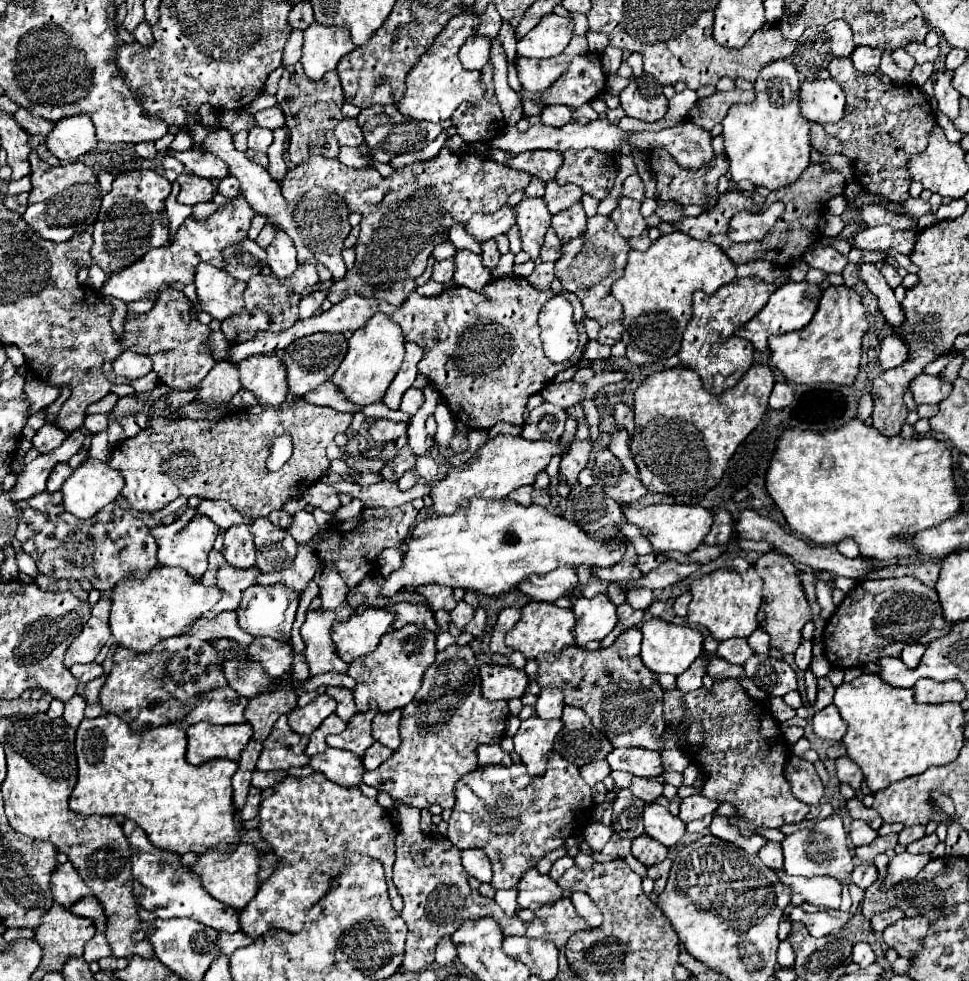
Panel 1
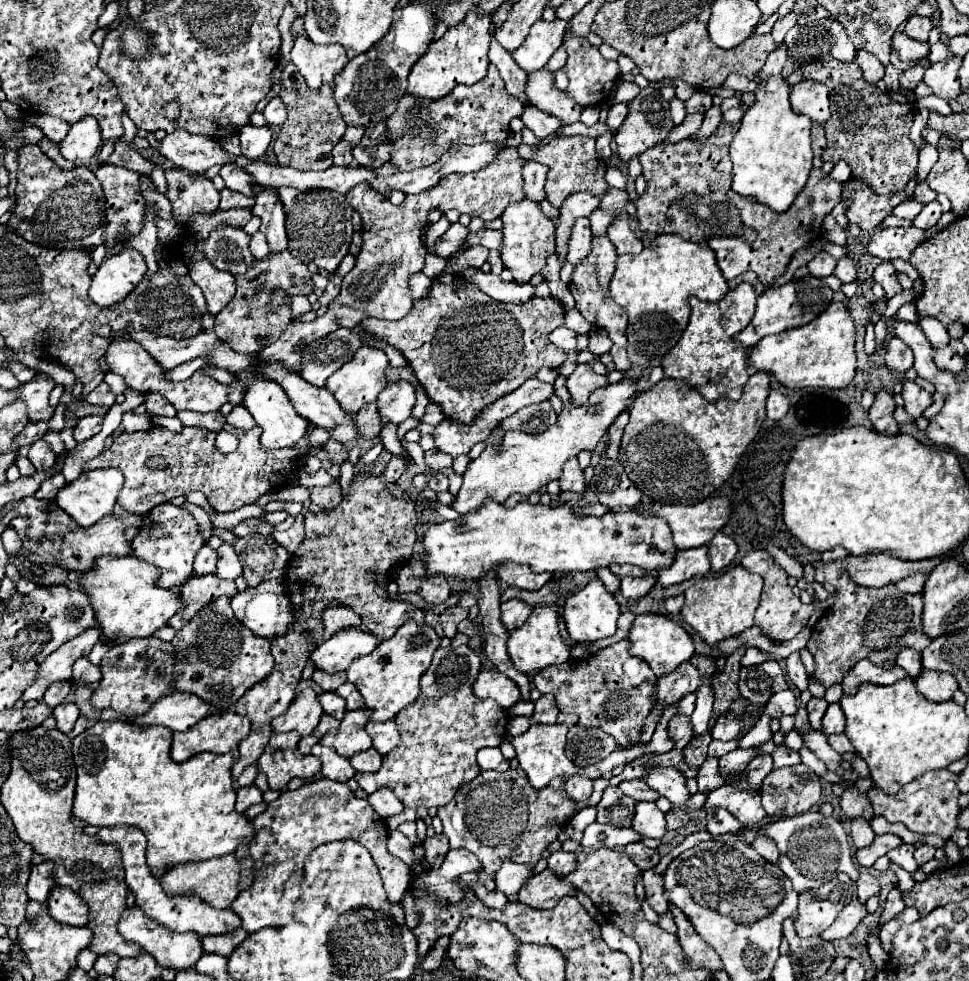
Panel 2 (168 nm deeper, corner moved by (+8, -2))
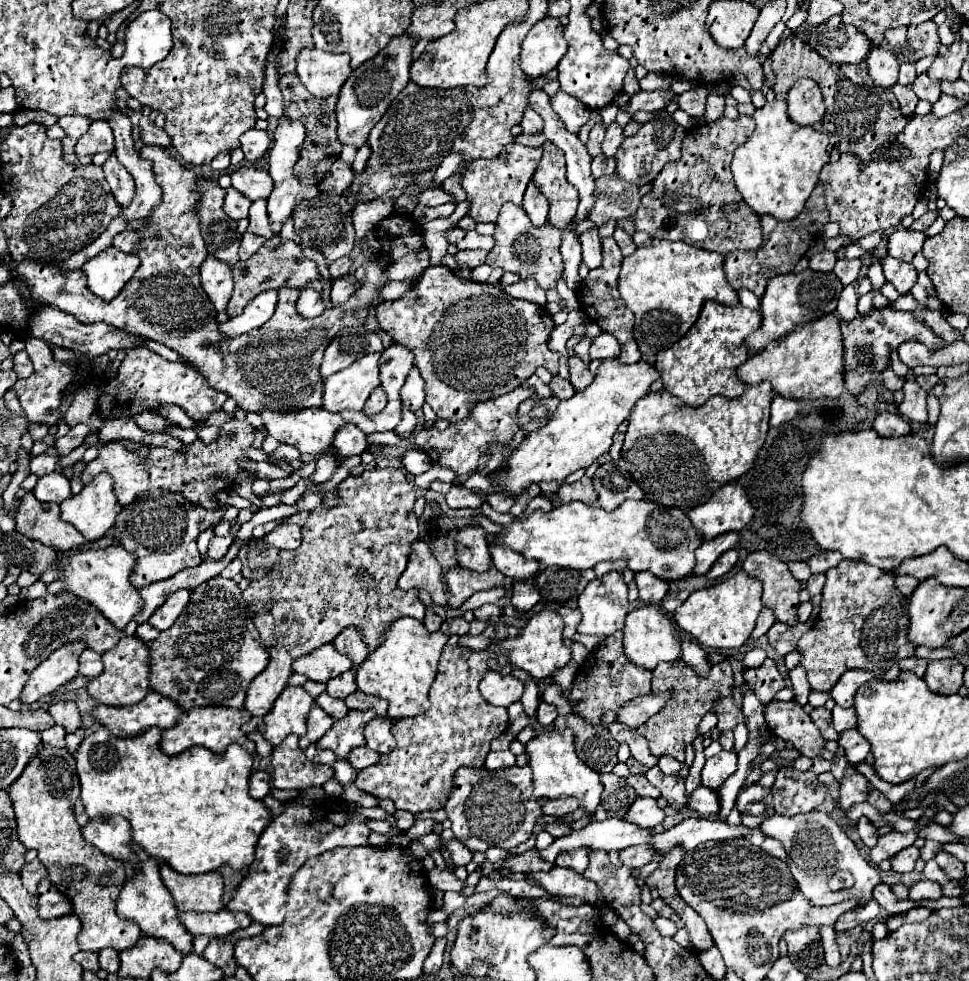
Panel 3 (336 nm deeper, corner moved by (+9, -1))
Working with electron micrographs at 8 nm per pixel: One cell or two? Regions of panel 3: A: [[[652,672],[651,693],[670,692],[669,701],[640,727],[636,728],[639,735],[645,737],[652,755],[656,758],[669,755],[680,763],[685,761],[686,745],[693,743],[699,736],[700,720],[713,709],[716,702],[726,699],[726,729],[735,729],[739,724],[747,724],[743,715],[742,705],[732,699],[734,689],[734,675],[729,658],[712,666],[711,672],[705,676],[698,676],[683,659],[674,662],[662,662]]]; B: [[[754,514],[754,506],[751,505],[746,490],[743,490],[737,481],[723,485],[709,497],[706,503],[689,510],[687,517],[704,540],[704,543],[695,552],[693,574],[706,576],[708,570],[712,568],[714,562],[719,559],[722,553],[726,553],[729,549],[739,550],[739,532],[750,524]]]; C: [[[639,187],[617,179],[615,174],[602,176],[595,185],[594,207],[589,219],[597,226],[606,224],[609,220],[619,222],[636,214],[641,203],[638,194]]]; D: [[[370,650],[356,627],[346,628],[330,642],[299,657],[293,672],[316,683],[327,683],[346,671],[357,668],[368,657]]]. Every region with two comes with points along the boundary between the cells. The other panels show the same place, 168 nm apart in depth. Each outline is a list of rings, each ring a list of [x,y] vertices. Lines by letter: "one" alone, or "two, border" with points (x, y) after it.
A: one
B: two, border (738, 532), (736, 530), (729, 530), (704, 540)
C: one
D: two, border (333, 642), (333, 646), (350, 659), (353, 667)

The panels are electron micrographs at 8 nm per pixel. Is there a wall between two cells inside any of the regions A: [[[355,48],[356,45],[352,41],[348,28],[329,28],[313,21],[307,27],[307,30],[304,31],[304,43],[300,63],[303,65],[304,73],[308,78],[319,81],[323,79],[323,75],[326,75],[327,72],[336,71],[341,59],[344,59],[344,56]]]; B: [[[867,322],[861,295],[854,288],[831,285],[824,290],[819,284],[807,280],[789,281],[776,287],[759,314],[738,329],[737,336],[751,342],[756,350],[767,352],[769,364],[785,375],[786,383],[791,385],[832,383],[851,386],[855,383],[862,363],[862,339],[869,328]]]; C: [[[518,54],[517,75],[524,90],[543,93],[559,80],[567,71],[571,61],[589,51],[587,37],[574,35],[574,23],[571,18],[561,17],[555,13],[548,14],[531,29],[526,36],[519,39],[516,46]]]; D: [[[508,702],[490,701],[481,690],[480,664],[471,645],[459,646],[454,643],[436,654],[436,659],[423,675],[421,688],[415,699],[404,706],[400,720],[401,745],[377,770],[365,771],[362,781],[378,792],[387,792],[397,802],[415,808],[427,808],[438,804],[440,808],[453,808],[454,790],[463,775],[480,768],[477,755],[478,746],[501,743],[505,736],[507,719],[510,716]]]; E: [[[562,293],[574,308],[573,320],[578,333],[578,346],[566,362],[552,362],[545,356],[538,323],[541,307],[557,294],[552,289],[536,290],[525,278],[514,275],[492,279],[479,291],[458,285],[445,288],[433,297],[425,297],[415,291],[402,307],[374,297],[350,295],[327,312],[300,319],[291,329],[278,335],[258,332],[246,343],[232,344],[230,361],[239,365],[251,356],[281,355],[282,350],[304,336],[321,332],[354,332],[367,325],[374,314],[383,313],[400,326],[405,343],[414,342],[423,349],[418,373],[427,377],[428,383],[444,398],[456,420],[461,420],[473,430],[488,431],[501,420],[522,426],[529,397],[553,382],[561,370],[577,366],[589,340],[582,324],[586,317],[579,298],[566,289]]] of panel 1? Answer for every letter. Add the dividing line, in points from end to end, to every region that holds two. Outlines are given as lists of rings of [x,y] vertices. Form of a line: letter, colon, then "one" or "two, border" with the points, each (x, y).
A: one
B: two, border (824, 290), (808, 322), (800, 329), (772, 334), (767, 339), (767, 351)
C: two, border (574, 35), (560, 53), (550, 58), (518, 57)
D: one
E: one

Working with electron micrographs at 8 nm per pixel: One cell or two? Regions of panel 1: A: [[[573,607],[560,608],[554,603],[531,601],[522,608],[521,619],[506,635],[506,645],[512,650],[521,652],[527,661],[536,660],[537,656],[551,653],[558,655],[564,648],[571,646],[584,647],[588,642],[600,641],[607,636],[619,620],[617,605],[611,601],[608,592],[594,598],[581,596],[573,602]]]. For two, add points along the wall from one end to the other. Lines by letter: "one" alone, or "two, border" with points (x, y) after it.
A: two, border (571, 609), (575, 619), (573, 633), (576, 644)

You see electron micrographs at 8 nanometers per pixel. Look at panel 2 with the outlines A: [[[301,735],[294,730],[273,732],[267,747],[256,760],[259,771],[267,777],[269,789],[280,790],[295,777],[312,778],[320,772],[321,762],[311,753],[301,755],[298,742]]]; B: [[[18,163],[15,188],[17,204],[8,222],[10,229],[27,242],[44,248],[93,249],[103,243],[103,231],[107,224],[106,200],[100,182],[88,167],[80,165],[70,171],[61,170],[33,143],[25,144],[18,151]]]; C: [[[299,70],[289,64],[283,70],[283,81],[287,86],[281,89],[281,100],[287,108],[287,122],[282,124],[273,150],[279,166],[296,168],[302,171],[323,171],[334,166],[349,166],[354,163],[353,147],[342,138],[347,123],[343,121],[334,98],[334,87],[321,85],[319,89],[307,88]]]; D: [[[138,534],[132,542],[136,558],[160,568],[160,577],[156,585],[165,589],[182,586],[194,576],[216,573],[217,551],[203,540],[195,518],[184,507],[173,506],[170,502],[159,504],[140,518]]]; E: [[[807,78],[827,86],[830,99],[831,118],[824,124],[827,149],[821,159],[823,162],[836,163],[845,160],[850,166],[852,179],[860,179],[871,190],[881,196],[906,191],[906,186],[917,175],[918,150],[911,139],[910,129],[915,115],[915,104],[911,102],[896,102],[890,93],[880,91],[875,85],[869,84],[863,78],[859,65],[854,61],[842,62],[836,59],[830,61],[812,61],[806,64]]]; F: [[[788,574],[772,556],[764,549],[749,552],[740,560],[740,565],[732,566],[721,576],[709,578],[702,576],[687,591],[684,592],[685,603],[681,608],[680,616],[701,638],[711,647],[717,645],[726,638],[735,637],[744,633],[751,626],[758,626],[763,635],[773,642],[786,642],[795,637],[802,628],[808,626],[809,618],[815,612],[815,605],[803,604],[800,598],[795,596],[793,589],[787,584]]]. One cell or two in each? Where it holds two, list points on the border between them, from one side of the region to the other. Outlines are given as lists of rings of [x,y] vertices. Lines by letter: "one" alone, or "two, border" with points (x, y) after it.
A: one
B: one
C: two, border (341, 138), (331, 148), (330, 153), (333, 164)
D: two, border (205, 542), (194, 556), (192, 563), (194, 574)
E: one
F: two, border (739, 565), (755, 572), (763, 580), (759, 603), (753, 614), (754, 624)

